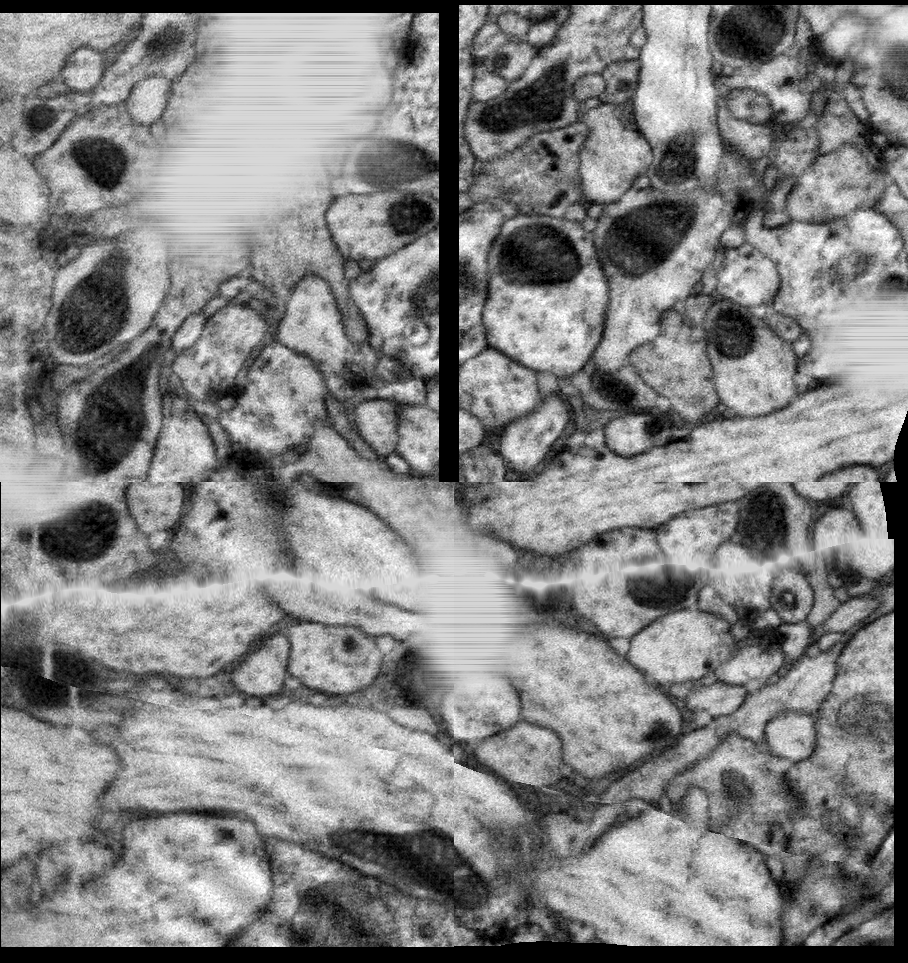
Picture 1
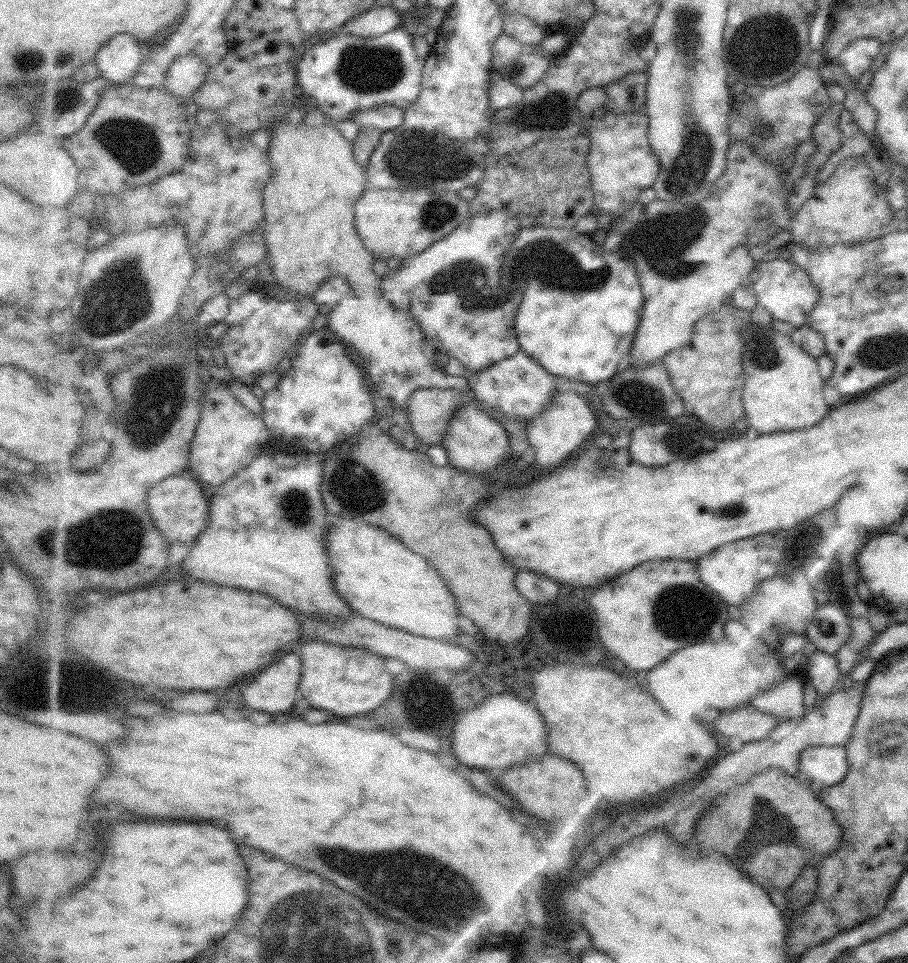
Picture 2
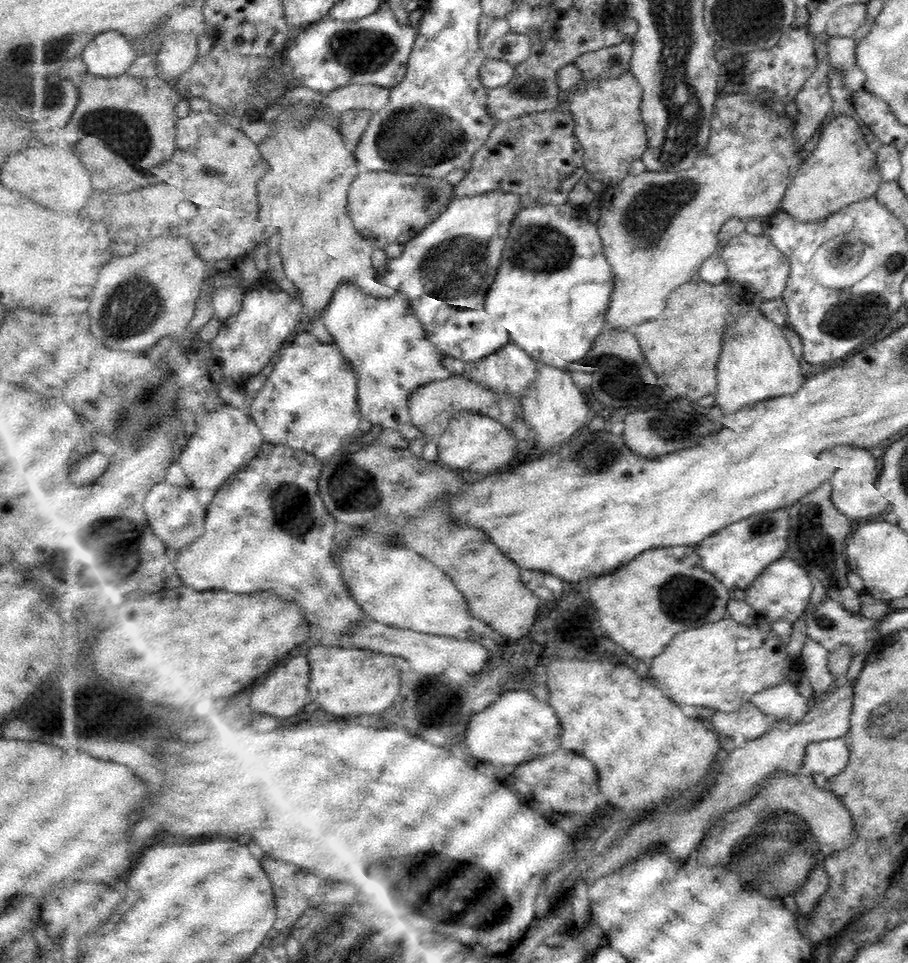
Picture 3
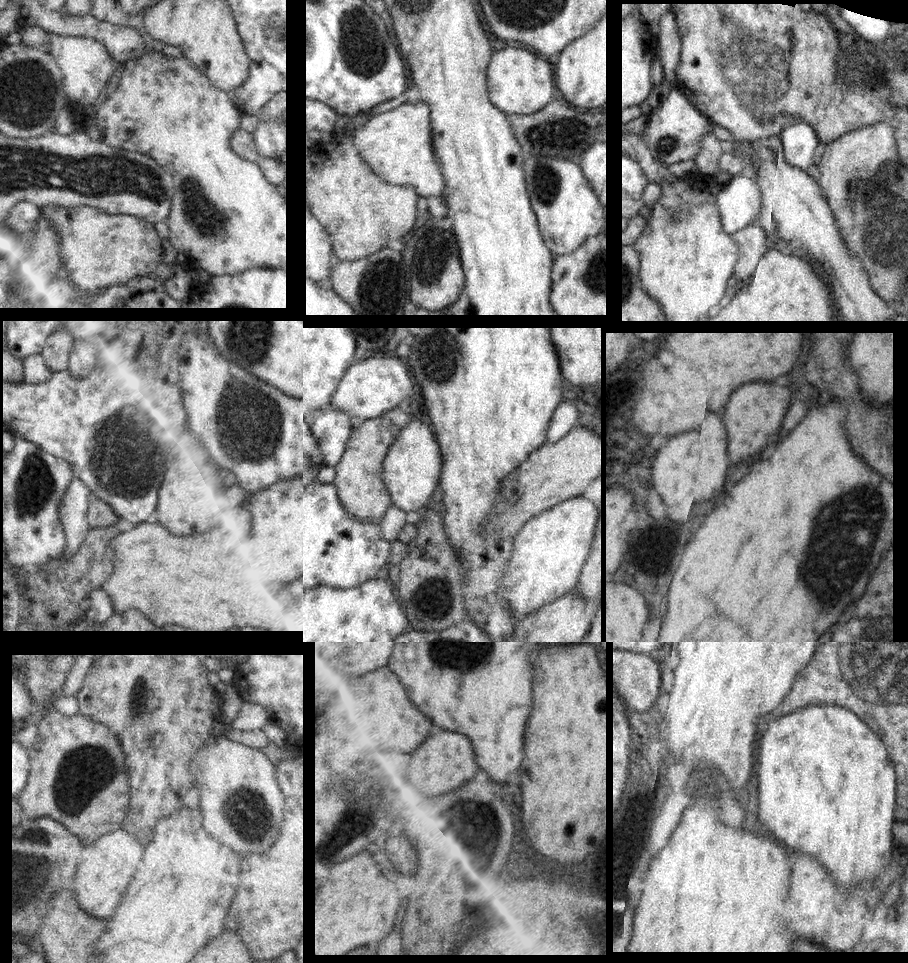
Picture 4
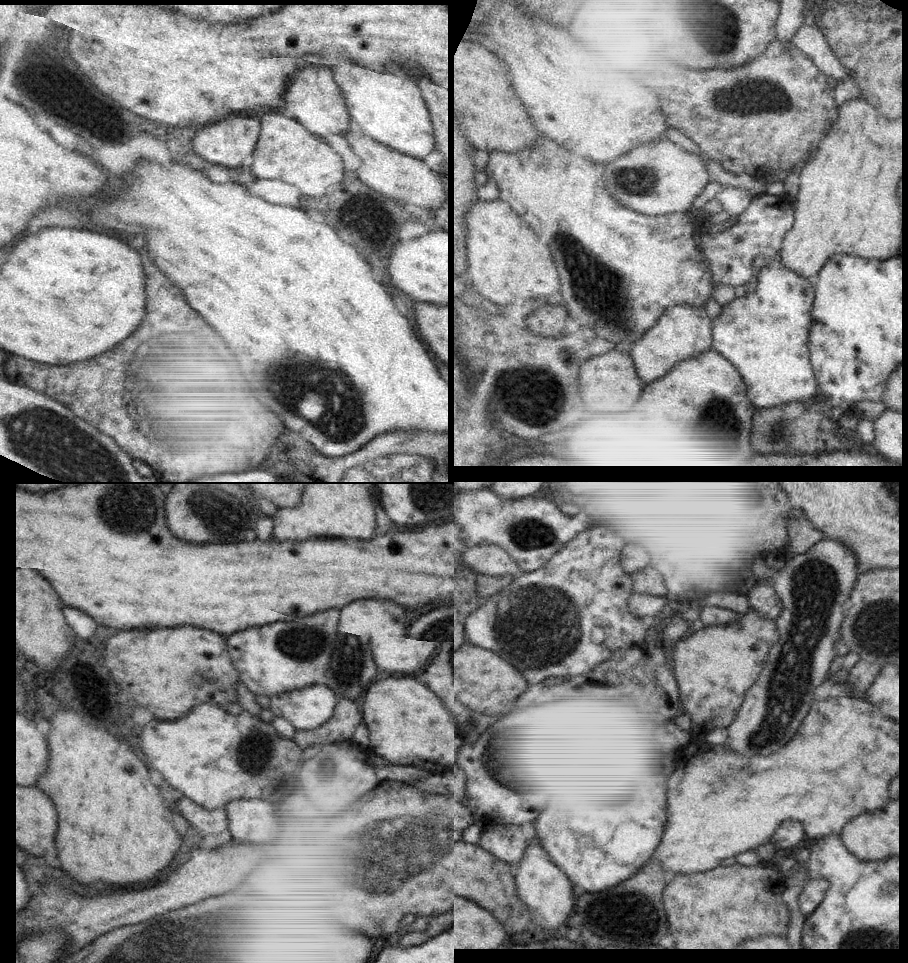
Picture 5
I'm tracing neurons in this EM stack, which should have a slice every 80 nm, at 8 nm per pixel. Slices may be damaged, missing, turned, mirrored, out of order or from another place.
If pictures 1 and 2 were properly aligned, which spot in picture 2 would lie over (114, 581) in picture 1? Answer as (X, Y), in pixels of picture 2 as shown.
(136, 586)

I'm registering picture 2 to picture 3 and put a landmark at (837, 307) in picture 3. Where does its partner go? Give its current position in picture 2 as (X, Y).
(867, 338)

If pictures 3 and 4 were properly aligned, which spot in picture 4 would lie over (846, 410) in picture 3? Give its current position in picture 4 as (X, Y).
(455, 66)

